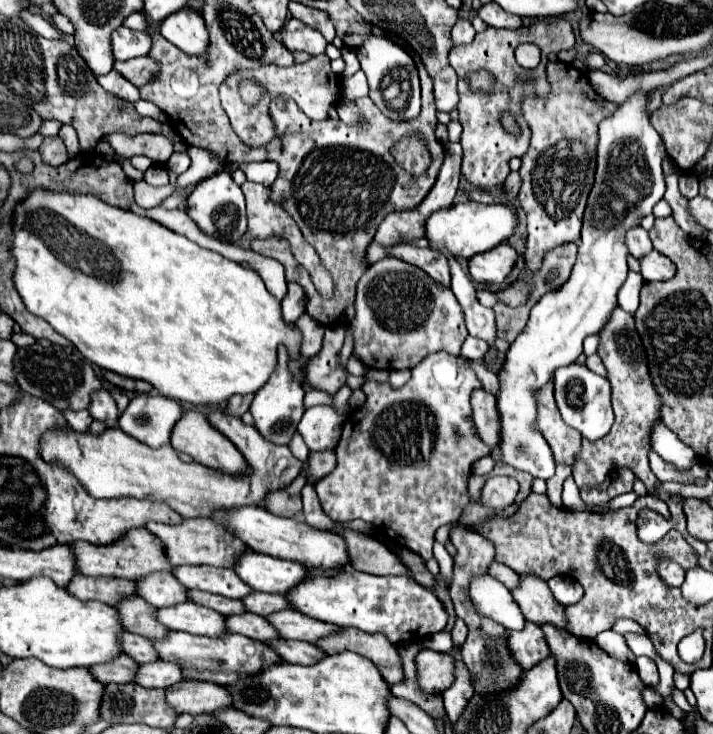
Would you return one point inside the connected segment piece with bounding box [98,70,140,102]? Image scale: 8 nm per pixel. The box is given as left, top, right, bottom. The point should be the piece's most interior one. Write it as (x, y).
(115, 82)

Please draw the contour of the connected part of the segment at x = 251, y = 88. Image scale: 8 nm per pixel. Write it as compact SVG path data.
M244 80L242 86L240 86L240 94L242 94L242 100L246 104L256 104L262 98L264 90L258 84L254 84L252 80Z

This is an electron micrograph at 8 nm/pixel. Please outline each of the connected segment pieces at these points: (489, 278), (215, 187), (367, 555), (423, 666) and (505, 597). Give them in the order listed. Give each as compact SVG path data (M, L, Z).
M500 244L488 252L476 254L468 260L468 270L474 282L480 284L502 284L512 272L518 260L516 250L510 244Z
M222 172L218 176L208 178L206 182L198 184L196 190L188 198L188 210L186 214L196 222L196 226L210 238L226 242L226 244L238 244L240 238L246 234L246 204L244 194L240 186L234 184L232 176L228 172Z
M334 528L334 532L340 532L348 540L348 550L352 552L352 568L378 576L408 574L408 568L398 560L398 556L376 538L342 528Z
M422 650L416 656L418 682L424 692L444 692L454 682L454 656L434 650Z
M474 576L470 582L470 596L482 616L492 618L508 630L524 628L526 618L512 598L510 590L492 576Z

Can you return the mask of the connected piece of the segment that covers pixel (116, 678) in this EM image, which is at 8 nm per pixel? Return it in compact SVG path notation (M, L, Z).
M122 654L116 660L110 660L108 664L92 666L90 670L104 684L112 684L112 682L130 684L130 682L134 682L134 676L136 676L138 668L140 668L140 664L136 664L130 656Z

